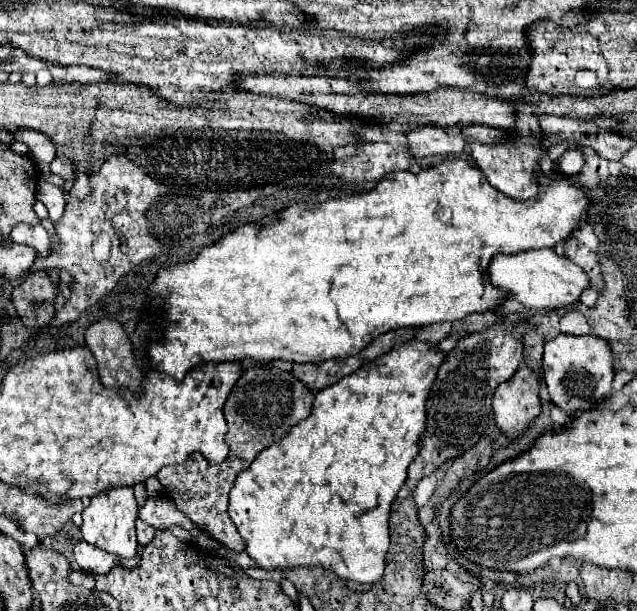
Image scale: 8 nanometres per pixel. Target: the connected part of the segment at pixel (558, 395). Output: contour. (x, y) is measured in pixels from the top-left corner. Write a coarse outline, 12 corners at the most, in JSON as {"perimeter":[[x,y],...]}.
{"perimeter":[[597,335],[545,343],[543,379],[559,409],[611,393],[611,345]]}

